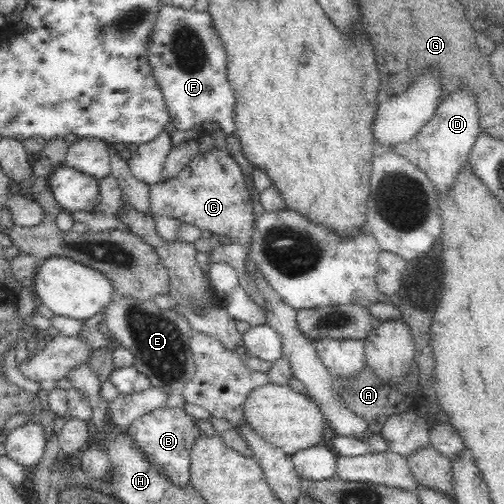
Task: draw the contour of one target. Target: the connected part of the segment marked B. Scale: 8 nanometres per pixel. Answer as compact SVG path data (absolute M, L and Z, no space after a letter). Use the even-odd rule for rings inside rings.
M160 407L134 419L126 431L128 435L132 435L141 452L151 458L151 462L168 476L169 482L186 486L190 477L191 449L198 436L201 436L196 421L182 407Z

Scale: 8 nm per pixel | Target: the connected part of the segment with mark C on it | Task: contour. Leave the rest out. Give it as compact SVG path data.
M226 149L198 153L175 177L149 185L149 195L150 212L228 236L250 251L255 230L253 202L240 166Z

